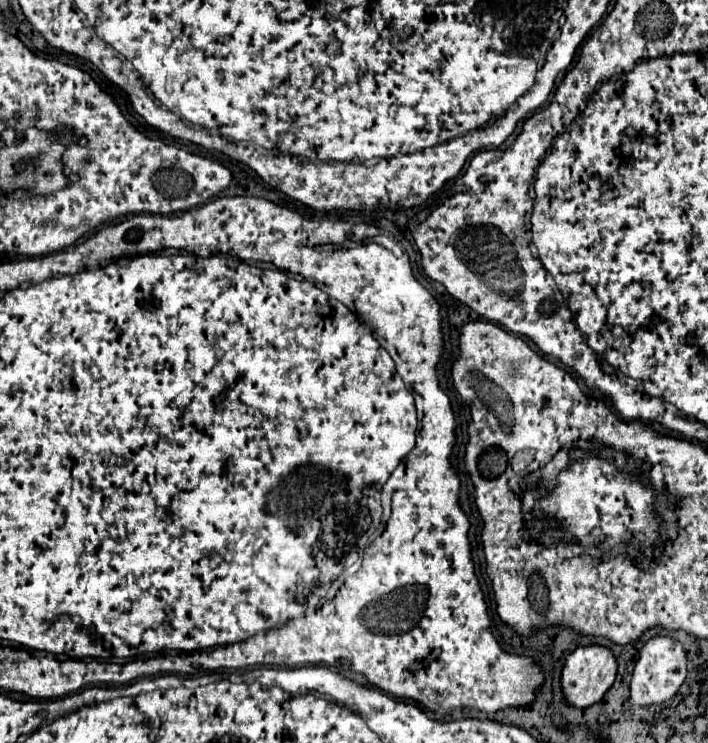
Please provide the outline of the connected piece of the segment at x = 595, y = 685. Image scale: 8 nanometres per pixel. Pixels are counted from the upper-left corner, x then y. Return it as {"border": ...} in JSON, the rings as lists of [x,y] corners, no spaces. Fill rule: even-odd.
{"border":[[[599,645],[577,647],[565,659],[565,665],[561,671],[561,689],[563,689],[563,697],[565,697],[567,705],[585,709],[585,707],[599,703],[605,697],[605,693],[611,689],[611,685],[615,681],[615,673],[617,673],[617,663],[609,649],[599,647]]]}

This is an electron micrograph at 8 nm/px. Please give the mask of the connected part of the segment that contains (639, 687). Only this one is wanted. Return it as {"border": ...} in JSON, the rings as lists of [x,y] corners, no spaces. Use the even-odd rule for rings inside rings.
{"border":[[[667,635],[651,637],[639,651],[639,659],[629,683],[629,703],[633,707],[651,707],[669,701],[679,691],[681,683],[685,681],[685,675],[687,675],[687,657],[681,643],[677,643]]]}

